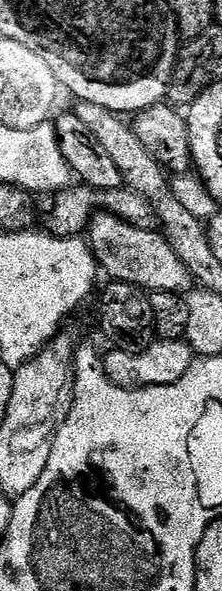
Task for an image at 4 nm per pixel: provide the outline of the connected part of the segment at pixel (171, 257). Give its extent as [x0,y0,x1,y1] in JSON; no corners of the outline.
[92,212,196,295]

